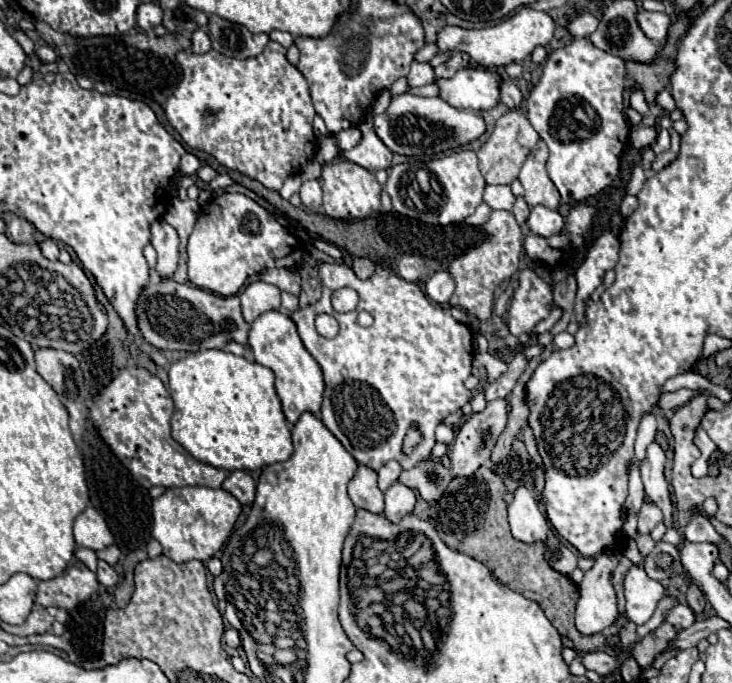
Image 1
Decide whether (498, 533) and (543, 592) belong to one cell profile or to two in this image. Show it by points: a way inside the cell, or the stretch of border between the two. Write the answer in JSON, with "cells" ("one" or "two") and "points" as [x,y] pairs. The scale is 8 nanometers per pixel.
{"cells":"one","points":[[522,561]]}

